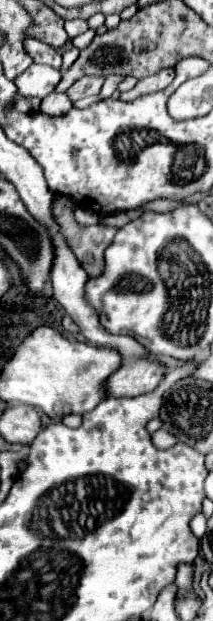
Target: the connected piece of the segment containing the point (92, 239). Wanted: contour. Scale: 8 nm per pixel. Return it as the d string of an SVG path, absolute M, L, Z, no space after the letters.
M57 196L57 200L53 202L53 214L61 226L61 234L69 242L71 250L75 252L77 260L87 270L87 274L91 278L97 278L105 270L103 254L111 246L119 228L103 226L103 224L81 228L73 218L73 210L75 204L65 196Z

